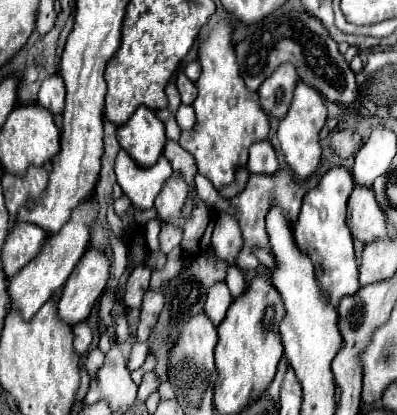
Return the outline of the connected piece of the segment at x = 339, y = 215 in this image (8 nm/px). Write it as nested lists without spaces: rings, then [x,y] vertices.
[[[346,166],[330,168],[320,178],[318,186],[304,196],[298,220],[294,224],[294,236],[296,236],[298,248],[306,252],[314,262],[318,284],[324,290],[324,296],[334,306],[338,306],[342,296],[350,296],[360,288],[352,232],[346,224],[346,202],[352,190],[354,190],[354,178]]]

